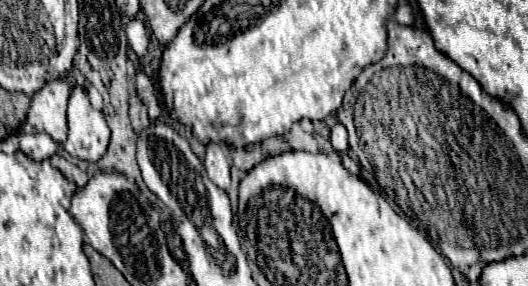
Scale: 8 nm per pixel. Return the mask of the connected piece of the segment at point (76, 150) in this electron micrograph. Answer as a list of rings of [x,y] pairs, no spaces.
[[[75,85],[69,97],[69,139],[65,151],[71,157],[99,161],[109,145],[109,127],[101,111],[93,109],[83,87]]]

